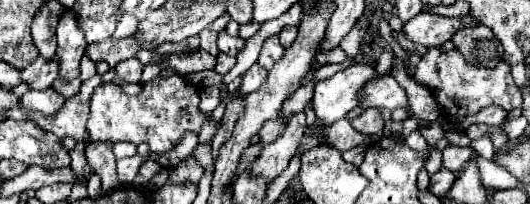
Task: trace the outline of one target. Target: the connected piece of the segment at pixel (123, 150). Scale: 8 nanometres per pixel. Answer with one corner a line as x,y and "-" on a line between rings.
116,143
114,145
114,155
116,155
116,159
132,157
132,155
136,155
136,145
134,143

